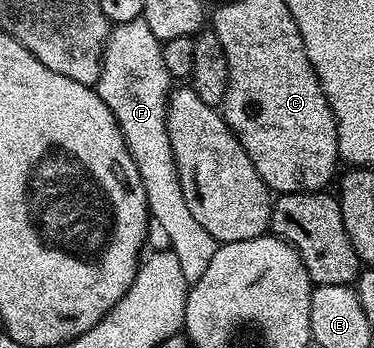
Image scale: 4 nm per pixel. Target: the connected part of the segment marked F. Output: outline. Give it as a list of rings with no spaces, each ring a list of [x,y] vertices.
[[[141,19],[118,22],[108,32],[107,43],[103,46],[103,66],[97,91],[105,107],[113,111],[113,119],[117,119],[117,127],[121,127],[125,147],[129,147],[129,155],[133,155],[137,164],[145,187],[148,214],[164,226],[170,249],[180,260],[187,283],[192,285],[204,275],[219,243],[189,211],[181,189],[167,130],[167,98],[172,88],[173,78],[165,67],[163,46],[157,35],[153,35]]]

